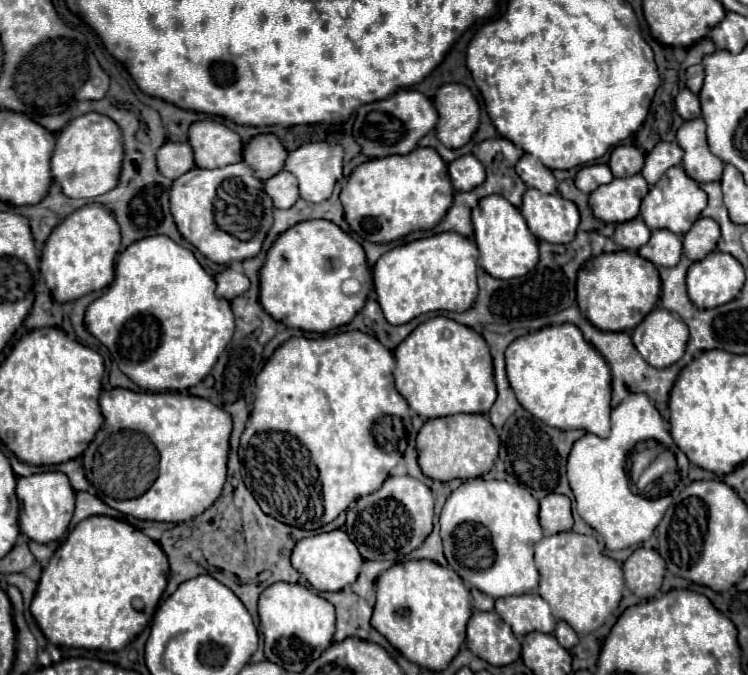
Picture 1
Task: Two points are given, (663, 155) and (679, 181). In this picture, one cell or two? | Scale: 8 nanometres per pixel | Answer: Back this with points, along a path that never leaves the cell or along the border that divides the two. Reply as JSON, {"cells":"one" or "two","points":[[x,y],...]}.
{"cells":"two","points":[[650,186],[656,185],[657,181],[661,179],[662,174],[665,174],[671,167],[682,166]]}

